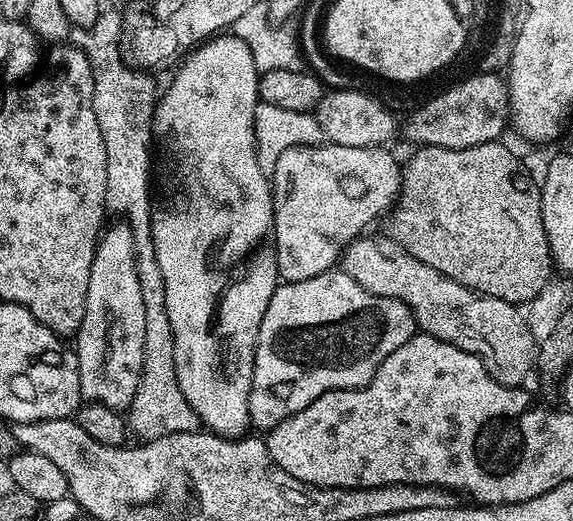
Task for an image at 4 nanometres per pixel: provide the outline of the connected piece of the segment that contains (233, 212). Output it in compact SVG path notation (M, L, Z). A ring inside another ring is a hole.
M221 33L216 37L200 44L196 49L190 50L184 56L181 68L177 76L169 83L165 96L158 98L152 115L151 127L161 138L167 154L173 158L173 167L177 170L177 179L181 184L177 191L169 195L153 212L151 221L151 233L155 245L155 257L159 257L159 269L163 269L163 285L165 286L165 300L167 301L167 321L171 321L171 329L175 337L175 375L179 381L179 389L183 389L183 397L191 405L191 409L197 414L198 420L212 434L220 435L222 439L239 439L250 430L249 421L249 394L251 393L251 381L253 380L253 362L255 361L255 349L257 338L263 317L267 313L267 305L271 305L271 297L279 286L277 274L277 249L273 241L273 189L270 176L259 169L257 160L257 146L255 145L255 109L257 108L258 94L257 82L259 72L256 69L255 58L251 49L232 33Z

